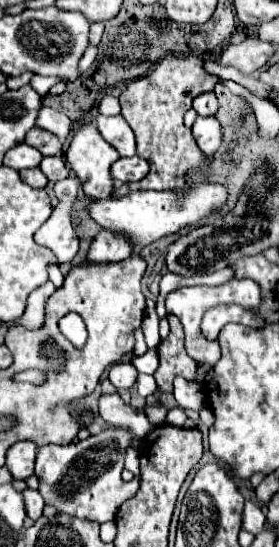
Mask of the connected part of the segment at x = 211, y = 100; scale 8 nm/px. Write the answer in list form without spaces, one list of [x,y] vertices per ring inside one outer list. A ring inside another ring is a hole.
[[[206,92],[194,98],[194,110],[198,112],[198,116],[214,116],[218,110],[218,100],[214,96],[214,92]]]

